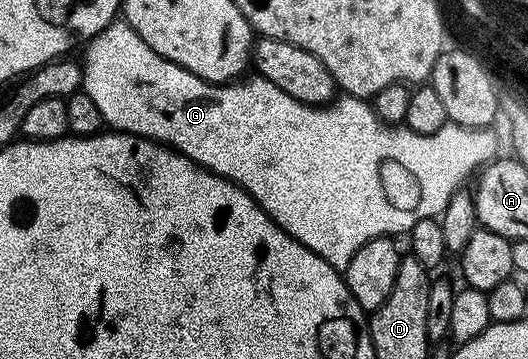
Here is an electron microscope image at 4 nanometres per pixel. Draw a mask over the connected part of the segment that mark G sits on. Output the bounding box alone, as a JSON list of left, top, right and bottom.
[81,21,499,272]

